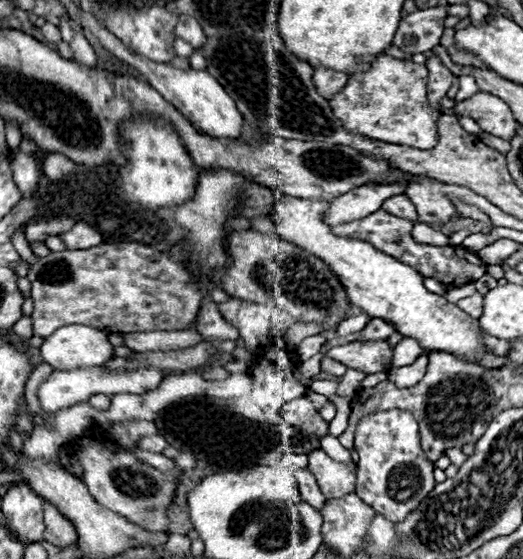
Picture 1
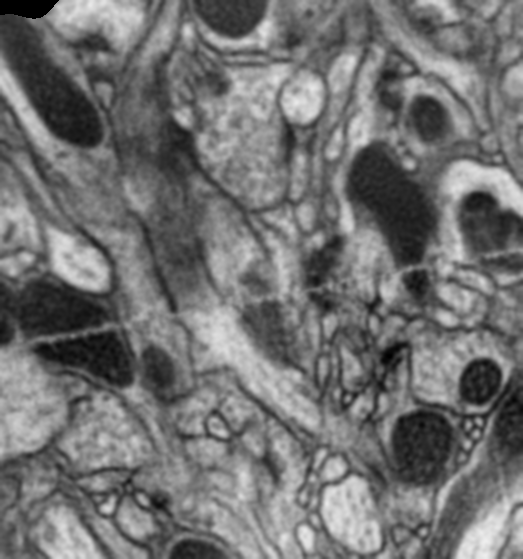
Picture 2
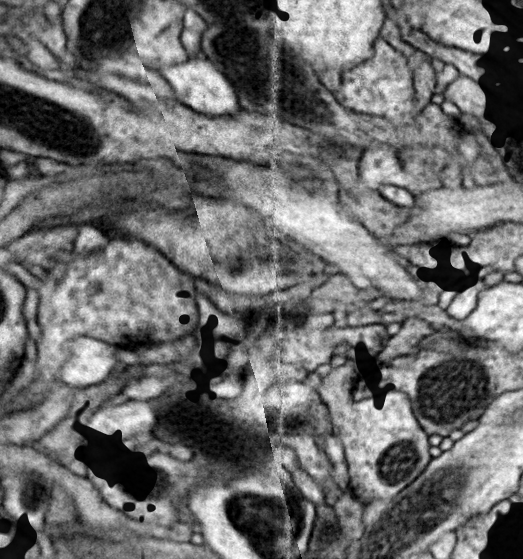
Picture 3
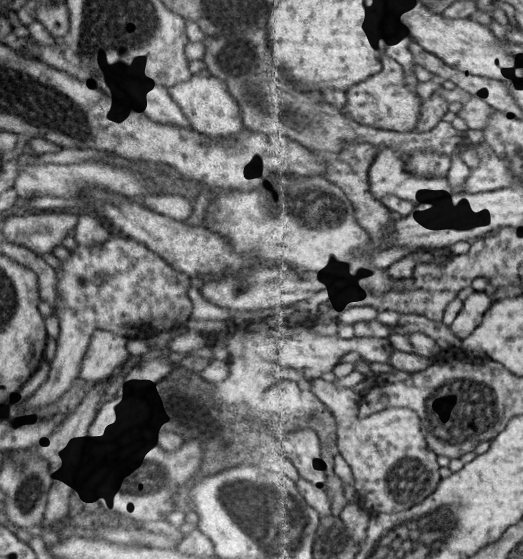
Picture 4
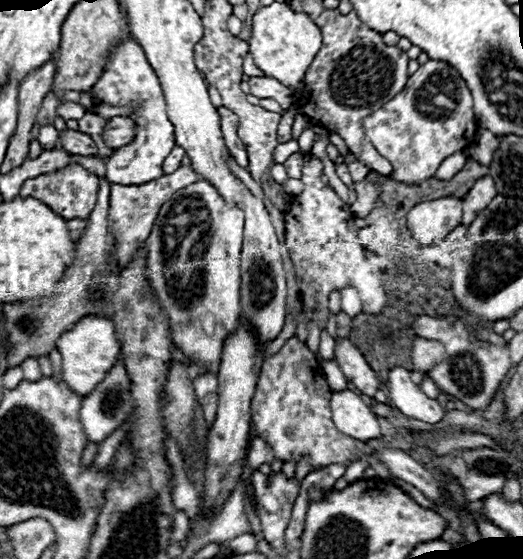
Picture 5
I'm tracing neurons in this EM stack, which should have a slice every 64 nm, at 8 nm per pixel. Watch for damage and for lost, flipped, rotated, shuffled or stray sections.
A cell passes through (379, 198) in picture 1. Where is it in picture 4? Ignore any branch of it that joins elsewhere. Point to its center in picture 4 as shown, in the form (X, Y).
(389, 177)

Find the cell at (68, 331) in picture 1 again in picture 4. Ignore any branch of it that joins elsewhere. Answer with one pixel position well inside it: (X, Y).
(107, 353)

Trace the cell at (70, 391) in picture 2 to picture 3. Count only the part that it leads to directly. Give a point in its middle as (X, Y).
(330, 79)

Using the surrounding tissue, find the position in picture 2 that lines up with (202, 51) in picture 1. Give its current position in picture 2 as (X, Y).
(33, 275)

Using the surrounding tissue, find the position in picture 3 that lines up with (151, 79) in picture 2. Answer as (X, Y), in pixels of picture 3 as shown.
(46, 213)

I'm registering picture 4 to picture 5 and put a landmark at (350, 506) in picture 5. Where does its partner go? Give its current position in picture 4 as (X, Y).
(19, 318)

